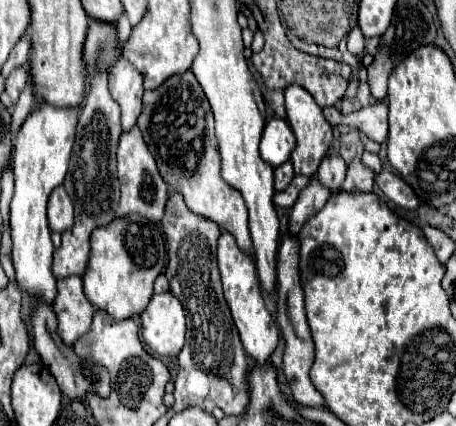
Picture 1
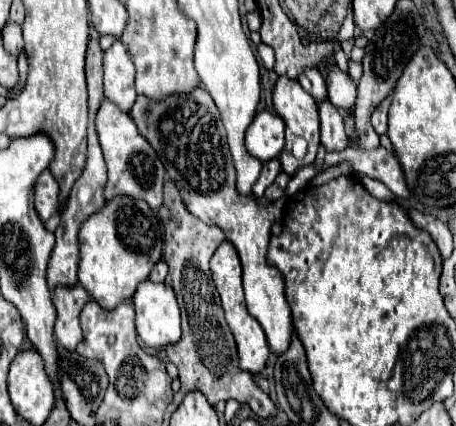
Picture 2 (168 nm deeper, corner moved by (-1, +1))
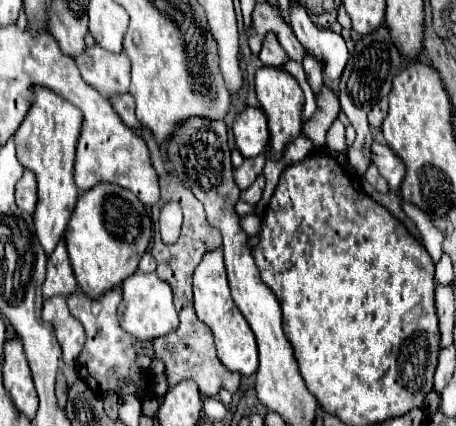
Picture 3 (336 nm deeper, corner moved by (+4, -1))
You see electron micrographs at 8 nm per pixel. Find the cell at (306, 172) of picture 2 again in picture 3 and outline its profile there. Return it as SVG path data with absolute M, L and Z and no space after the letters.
M374 141L372 143L372 161L378 167L380 175L388 181L390 189L398 191L400 181L404 179L404 163L400 161L400 157L388 145Z

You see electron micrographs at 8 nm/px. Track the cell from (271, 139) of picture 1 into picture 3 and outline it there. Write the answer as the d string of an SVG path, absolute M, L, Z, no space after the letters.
M246 107L234 119L232 133L234 133L236 147L244 157L254 157L256 153L264 153L266 143L270 139L264 111L258 107Z

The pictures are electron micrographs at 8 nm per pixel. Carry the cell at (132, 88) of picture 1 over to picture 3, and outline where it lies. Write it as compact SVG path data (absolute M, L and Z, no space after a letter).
M100 45L84 49L76 59L80 75L108 99L128 91L130 65L124 53L112 53Z

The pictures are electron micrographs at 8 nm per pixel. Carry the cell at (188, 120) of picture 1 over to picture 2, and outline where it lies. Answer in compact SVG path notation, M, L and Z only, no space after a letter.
M197 87L191 93L169 95L163 101L139 95L129 115L137 123L141 135L145 135L149 145L157 151L169 179L177 185L185 207L203 223L221 227L227 241L231 241L237 249L243 263L247 309L261 323L269 347L275 353L285 351L293 333L293 321L285 299L283 275L277 271L277 267L269 265L267 249L271 239L271 223L275 221L275 216L282 216L284 205L290 198L283 196L268 207L261 207L257 199L241 199L237 195L225 129L211 95L203 87Z

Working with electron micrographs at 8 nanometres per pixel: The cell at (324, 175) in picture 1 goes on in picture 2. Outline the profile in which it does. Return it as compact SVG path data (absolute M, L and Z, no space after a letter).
M321 103L319 105L321 117L321 145L327 153L339 153L349 145L349 137L345 133L345 121L335 109L335 105Z

